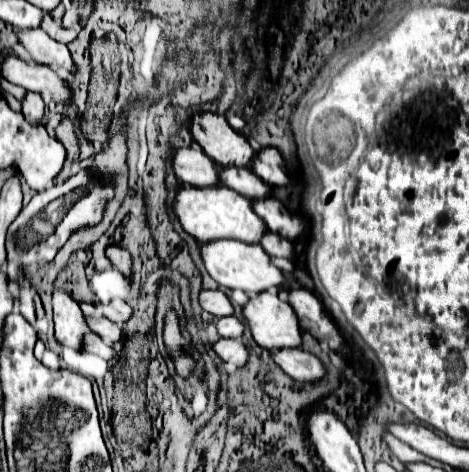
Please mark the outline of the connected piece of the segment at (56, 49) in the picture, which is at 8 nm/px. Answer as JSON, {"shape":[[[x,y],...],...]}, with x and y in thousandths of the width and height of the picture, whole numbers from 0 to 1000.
{"shape":[[[87,59],[41,64],[36,68],[36,85],[49,97],[49,106],[62,110],[62,119],[79,133],[94,138],[117,133],[147,157],[164,153],[143,97],[109,81]]]}

